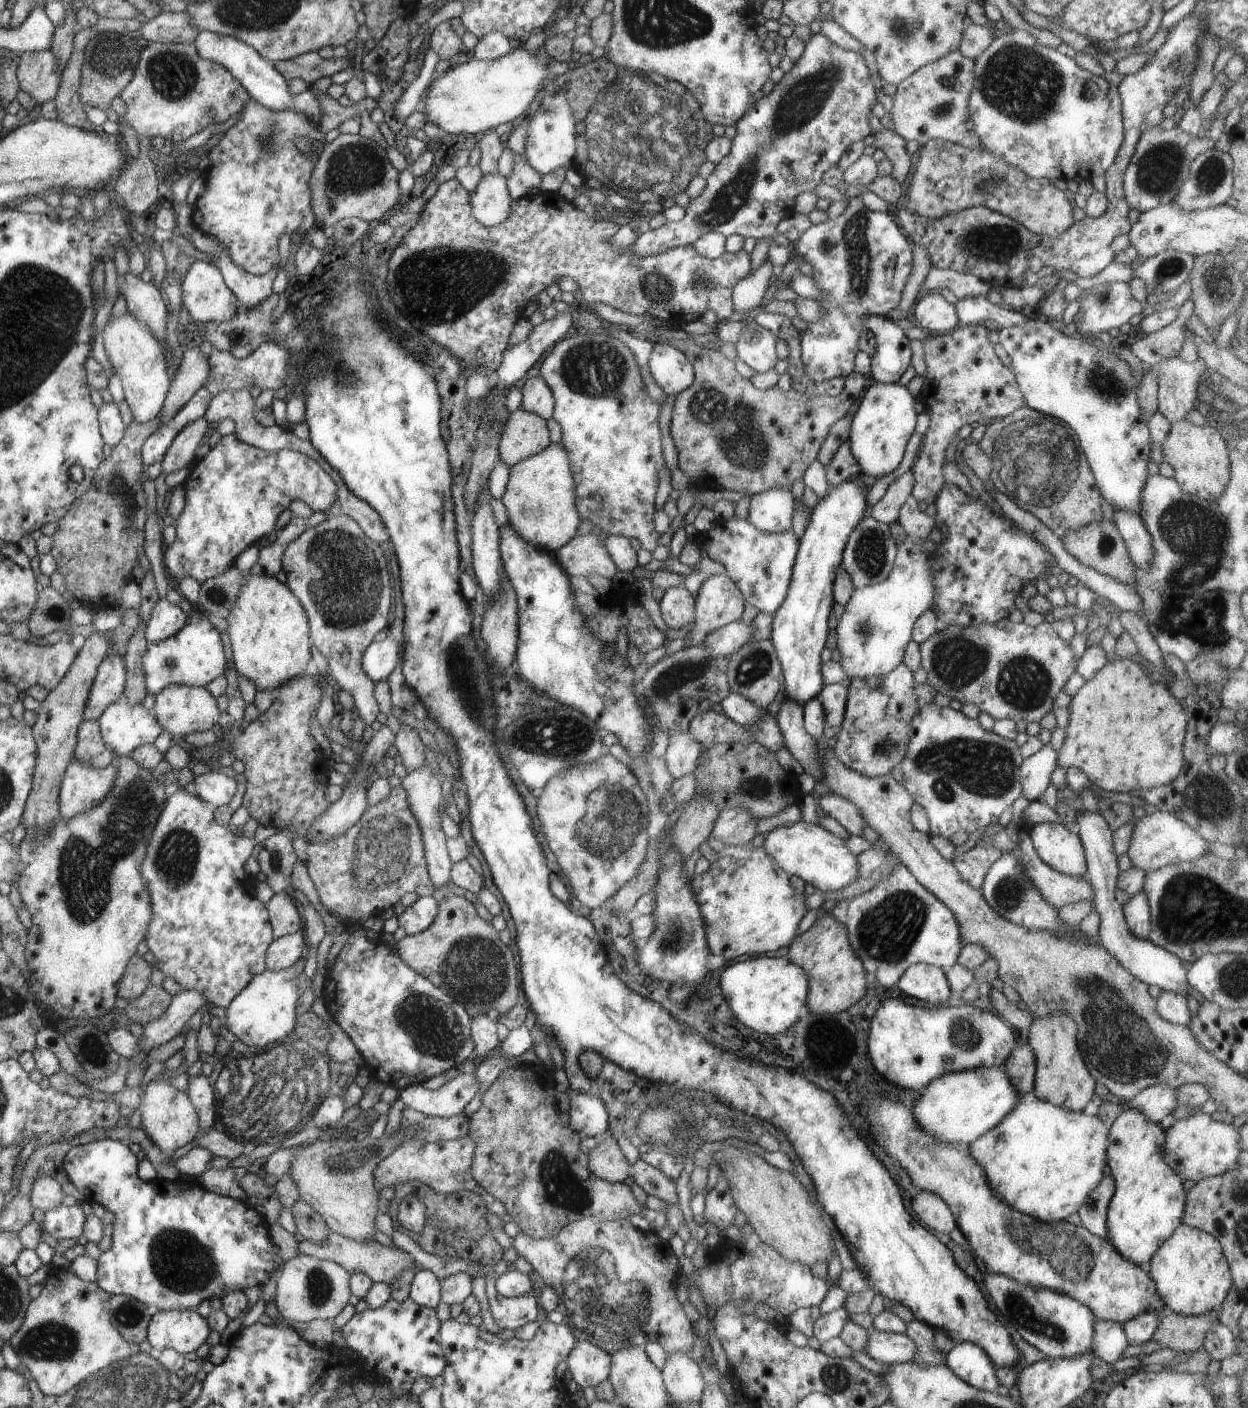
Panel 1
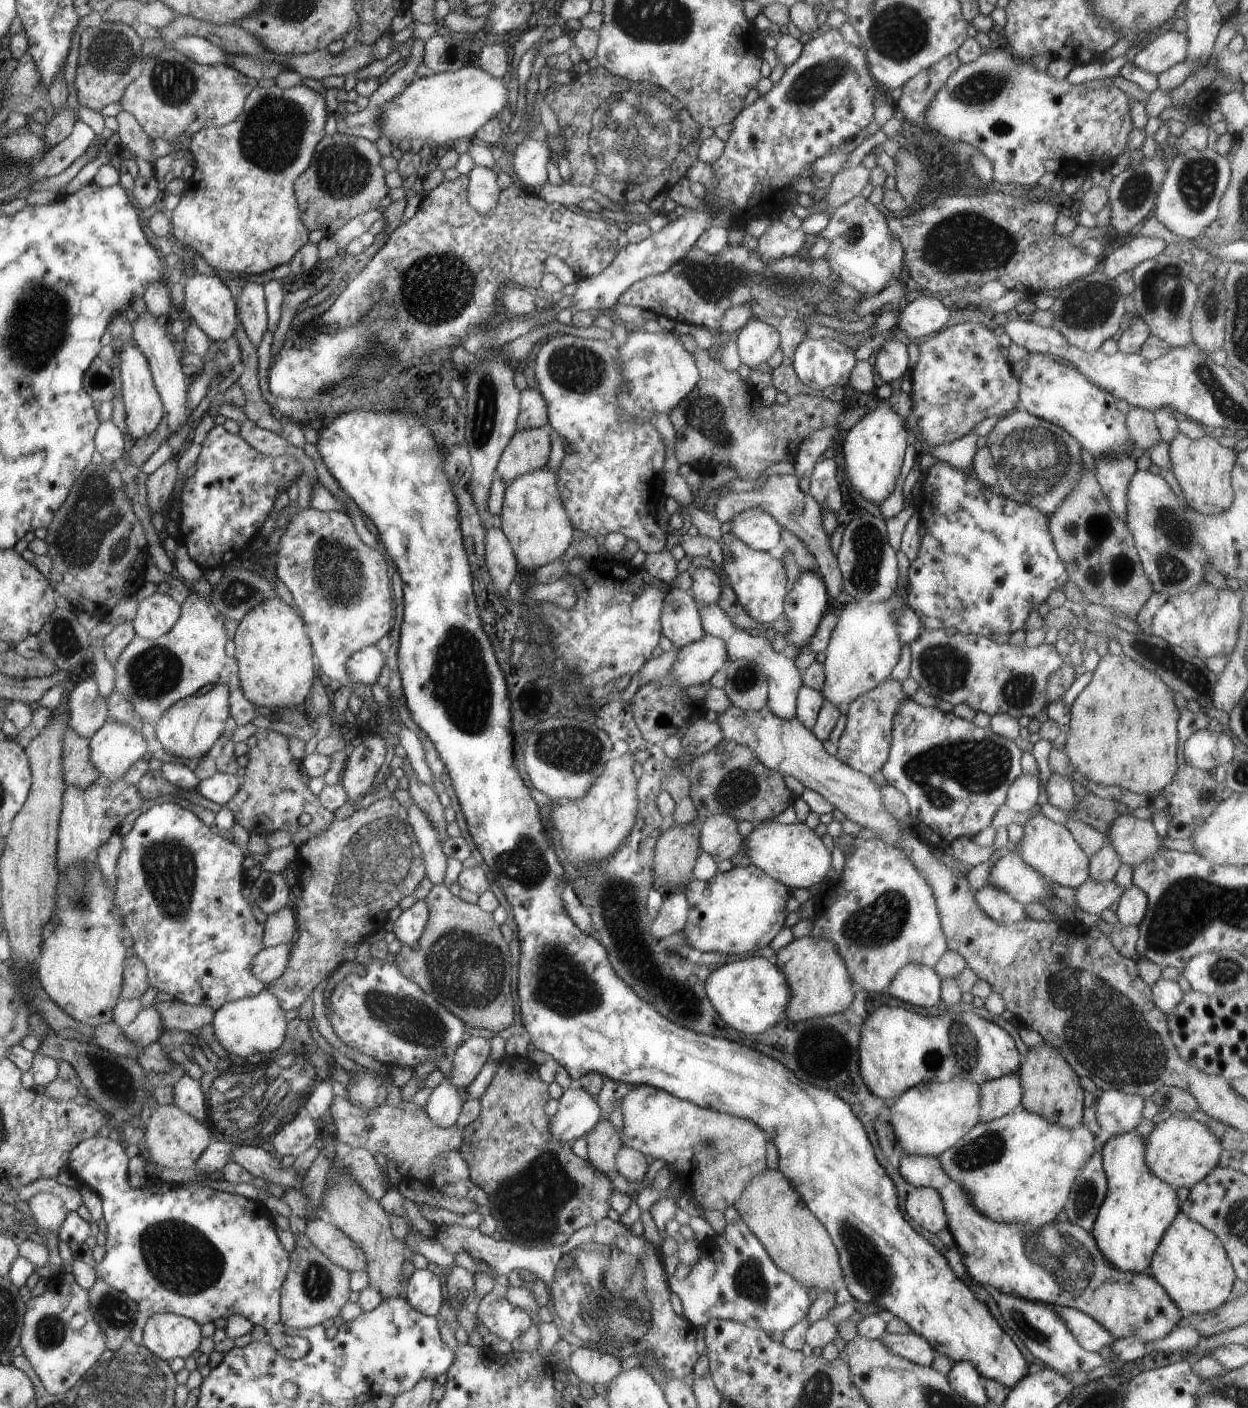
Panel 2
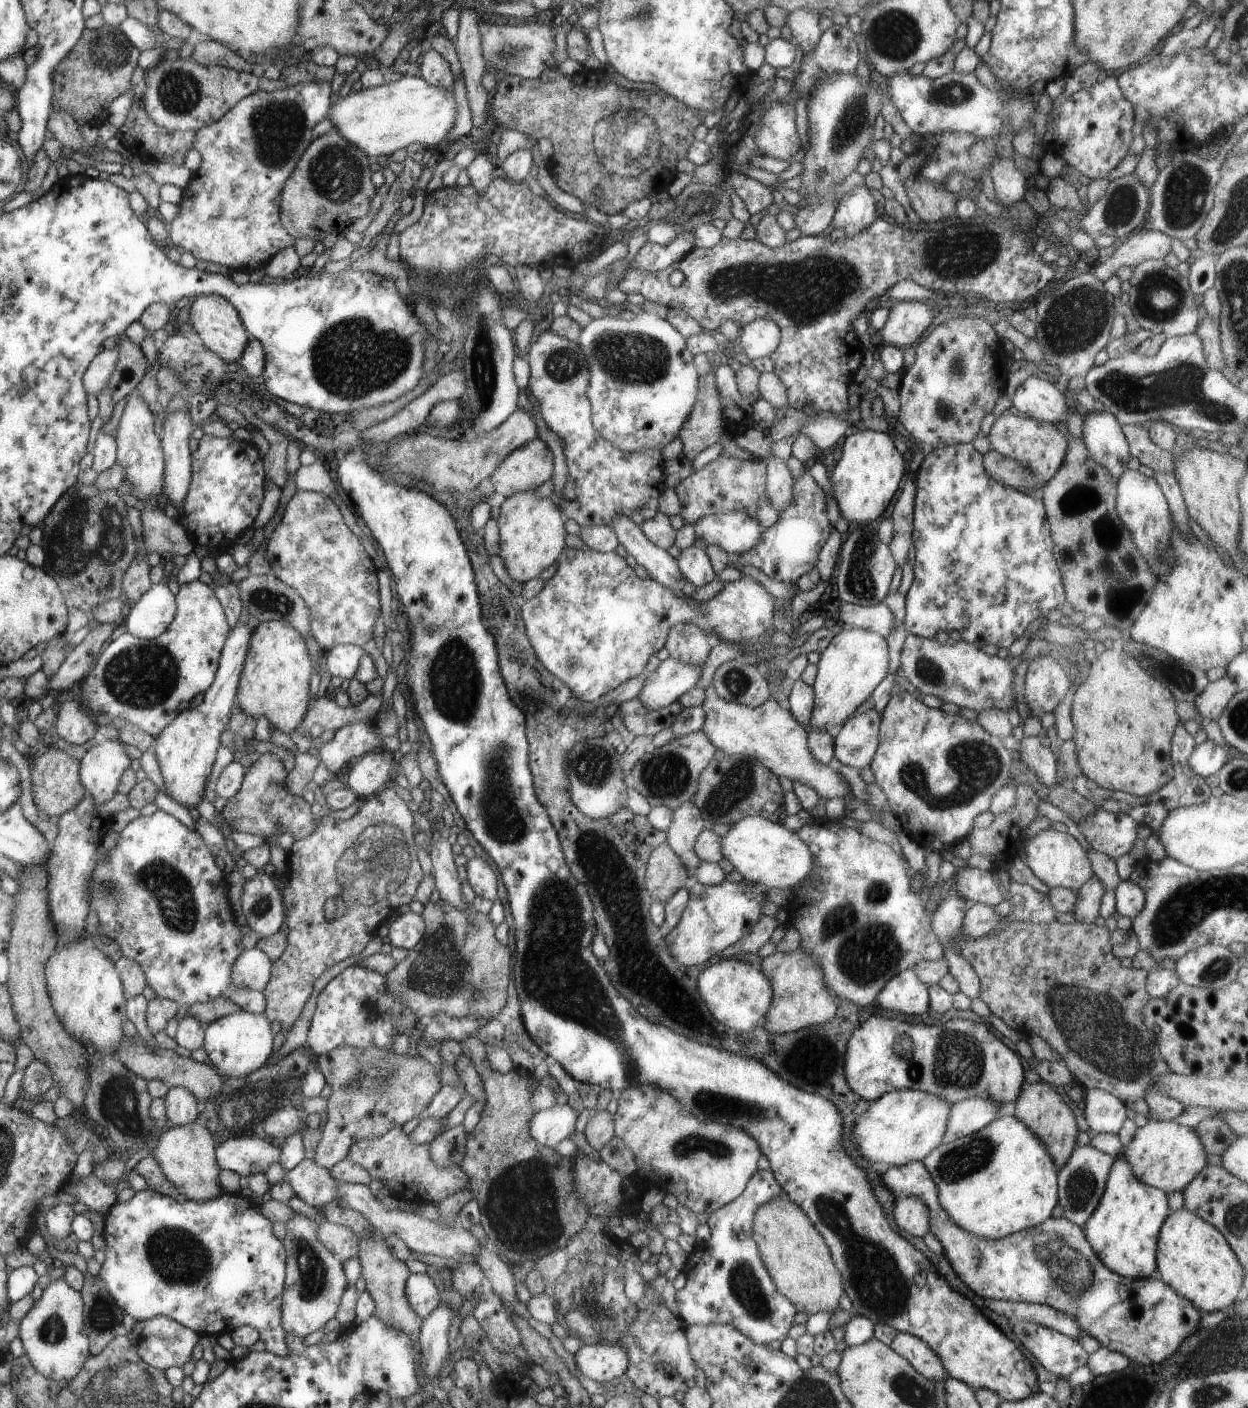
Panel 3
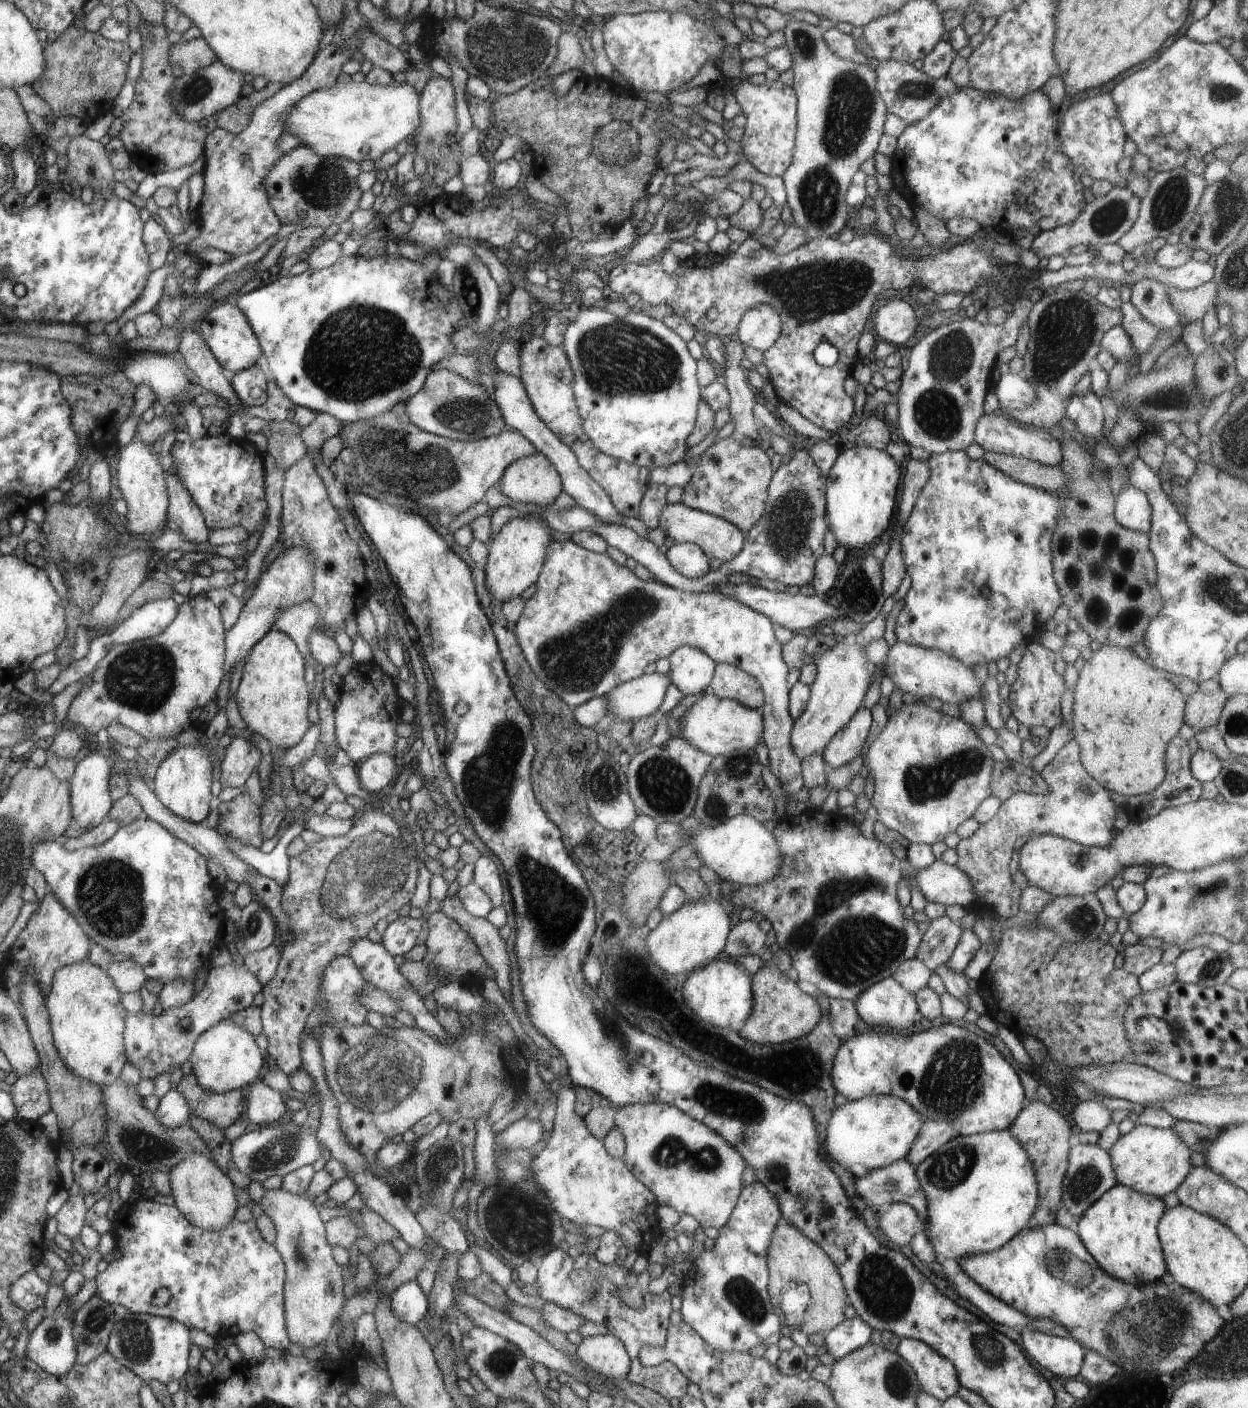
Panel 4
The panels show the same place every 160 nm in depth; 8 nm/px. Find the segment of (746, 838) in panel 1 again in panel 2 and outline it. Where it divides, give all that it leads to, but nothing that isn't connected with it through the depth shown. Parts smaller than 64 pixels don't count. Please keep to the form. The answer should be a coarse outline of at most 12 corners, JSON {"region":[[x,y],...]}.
{"region":[[726,815],[700,819],[699,852],[736,856],[743,836]]}

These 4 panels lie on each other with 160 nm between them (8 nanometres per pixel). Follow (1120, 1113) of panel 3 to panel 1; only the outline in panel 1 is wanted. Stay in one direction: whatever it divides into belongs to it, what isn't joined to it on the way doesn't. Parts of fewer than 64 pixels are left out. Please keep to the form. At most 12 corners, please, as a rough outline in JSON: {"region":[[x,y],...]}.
{"region":[[1156,1085],[1121,1103],[1158,1123],[1178,1105],[1177,1089]]}

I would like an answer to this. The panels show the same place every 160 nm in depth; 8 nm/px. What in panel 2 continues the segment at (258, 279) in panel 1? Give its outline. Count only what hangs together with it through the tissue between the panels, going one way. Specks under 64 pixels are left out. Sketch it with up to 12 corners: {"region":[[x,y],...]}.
{"region":[[246,281],[237,310],[258,348],[268,328],[262,284]]}

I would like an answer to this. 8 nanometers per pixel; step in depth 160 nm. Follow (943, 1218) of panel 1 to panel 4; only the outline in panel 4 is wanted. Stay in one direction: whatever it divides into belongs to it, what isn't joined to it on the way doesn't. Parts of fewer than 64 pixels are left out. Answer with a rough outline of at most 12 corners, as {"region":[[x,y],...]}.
{"region":[[906,1203],[886,1205],[878,1228],[896,1247],[927,1229]]}

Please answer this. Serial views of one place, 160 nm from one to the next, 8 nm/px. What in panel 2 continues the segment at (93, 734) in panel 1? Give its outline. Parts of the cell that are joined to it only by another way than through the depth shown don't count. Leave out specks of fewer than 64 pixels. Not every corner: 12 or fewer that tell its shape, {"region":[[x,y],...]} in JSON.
{"region":[[70,728],[62,754],[66,787],[88,789],[99,777],[90,740]]}

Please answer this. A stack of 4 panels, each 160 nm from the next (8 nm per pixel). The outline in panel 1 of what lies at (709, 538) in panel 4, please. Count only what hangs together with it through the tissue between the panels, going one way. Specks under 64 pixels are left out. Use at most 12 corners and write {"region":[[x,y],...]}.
{"region":[[774,487],[751,495],[746,520],[762,532],[790,531],[796,500]]}

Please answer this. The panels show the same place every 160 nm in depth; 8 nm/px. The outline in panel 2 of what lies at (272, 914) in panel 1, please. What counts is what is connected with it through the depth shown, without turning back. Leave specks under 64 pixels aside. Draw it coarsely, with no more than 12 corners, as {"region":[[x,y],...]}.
{"region":[[284,907],[265,922],[265,948],[296,939],[294,912]]}

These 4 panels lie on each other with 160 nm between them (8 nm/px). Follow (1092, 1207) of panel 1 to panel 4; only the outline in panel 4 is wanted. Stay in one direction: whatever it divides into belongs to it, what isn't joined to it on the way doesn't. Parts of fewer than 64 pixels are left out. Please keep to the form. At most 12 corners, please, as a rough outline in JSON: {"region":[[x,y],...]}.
{"region":[[1074,1141],[1061,1202],[1076,1218],[1117,1185],[1109,1152]]}

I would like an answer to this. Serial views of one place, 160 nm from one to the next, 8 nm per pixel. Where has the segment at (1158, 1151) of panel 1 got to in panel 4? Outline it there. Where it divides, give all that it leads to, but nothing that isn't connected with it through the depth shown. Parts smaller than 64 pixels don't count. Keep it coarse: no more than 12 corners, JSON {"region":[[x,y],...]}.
{"region":[[1117,1184],[1077,1218],[1098,1266],[1134,1286],[1168,1279],[1163,1199]]}

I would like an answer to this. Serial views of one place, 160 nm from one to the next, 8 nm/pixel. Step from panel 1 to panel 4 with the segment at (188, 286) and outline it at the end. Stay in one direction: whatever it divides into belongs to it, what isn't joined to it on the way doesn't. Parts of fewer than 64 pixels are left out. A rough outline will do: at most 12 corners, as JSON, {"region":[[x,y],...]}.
{"region":[[232,299],[209,308],[204,342],[234,374],[257,364],[263,350]]}

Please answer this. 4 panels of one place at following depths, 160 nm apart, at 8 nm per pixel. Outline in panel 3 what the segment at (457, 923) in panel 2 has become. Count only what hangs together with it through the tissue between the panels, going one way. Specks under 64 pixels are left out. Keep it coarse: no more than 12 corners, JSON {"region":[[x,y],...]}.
{"region":[[425,904],[386,976],[426,1021],[508,1002],[512,954],[489,914]]}

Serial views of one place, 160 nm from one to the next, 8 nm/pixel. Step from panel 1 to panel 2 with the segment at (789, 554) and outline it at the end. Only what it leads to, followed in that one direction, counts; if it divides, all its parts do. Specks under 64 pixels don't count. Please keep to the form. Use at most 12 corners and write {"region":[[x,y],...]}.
{"region":[[733,533],[723,572],[744,612],[770,624],[784,612],[782,559]]}

